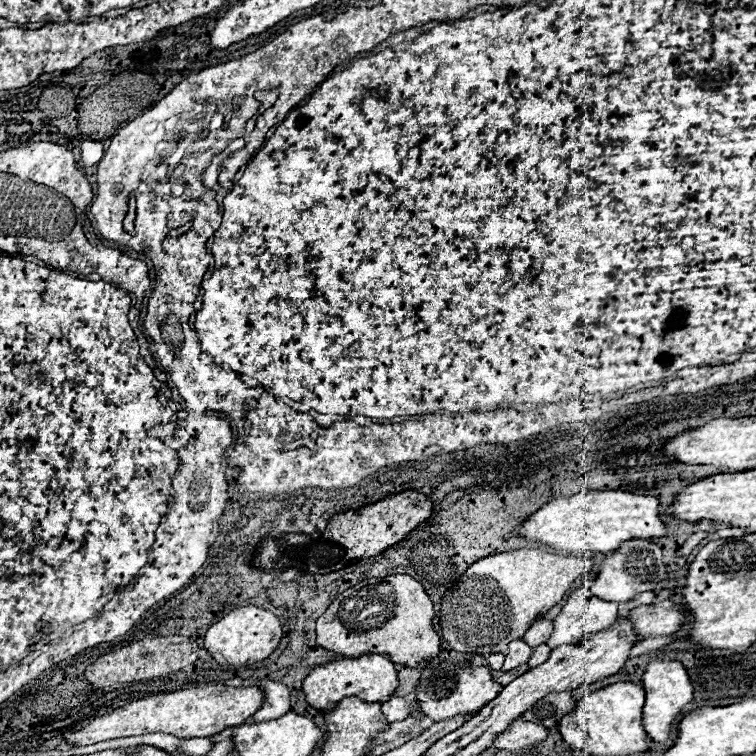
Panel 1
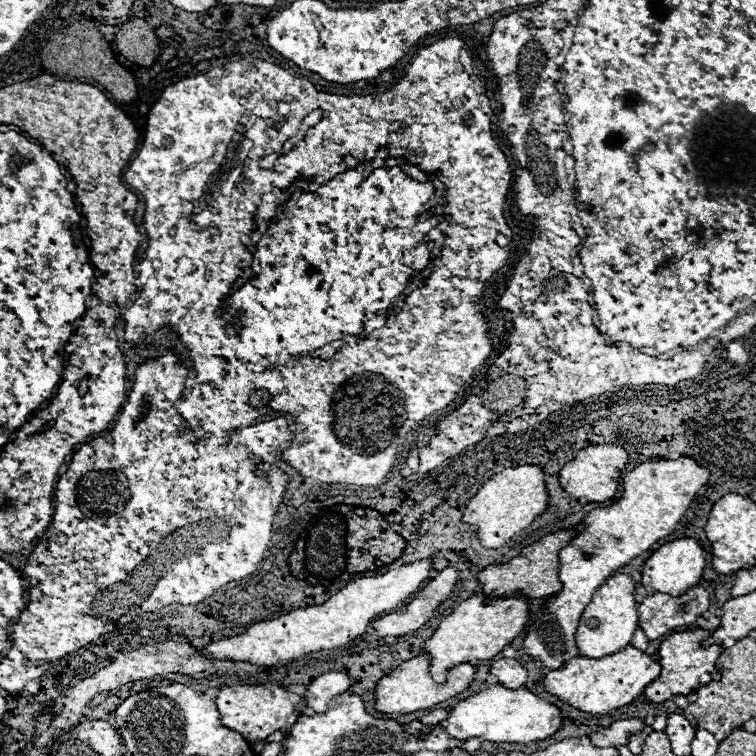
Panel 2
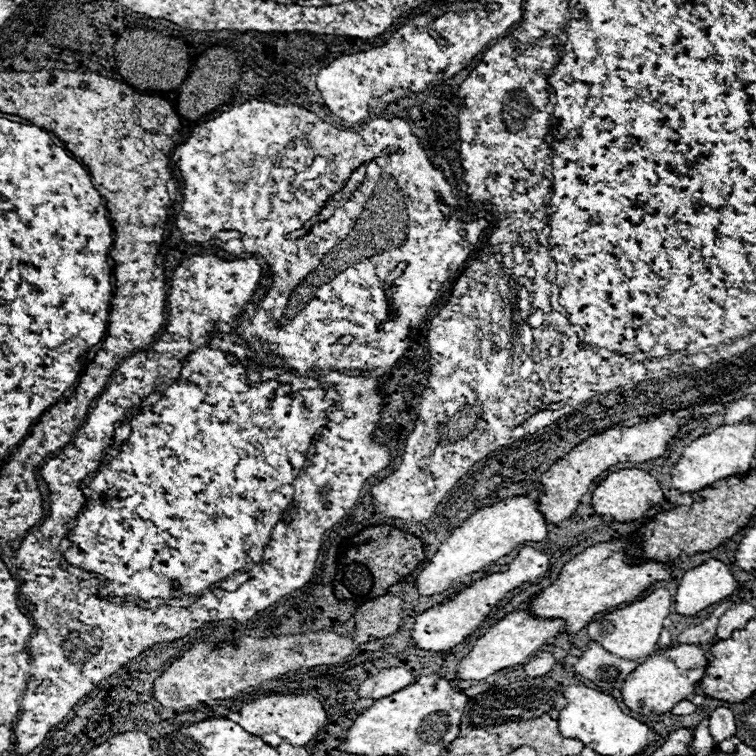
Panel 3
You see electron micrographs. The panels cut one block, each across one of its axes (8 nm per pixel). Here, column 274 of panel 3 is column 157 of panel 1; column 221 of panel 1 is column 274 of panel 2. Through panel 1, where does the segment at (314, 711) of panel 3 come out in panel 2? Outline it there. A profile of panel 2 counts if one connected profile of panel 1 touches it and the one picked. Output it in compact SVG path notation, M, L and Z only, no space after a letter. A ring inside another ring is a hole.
M276 684L270 686L226 686L216 696L216 706L220 712L220 718L224 726L230 726L230 730L238 730L242 738L246 738L250 744L268 738L272 732L288 728L296 720L296 704L290 700L290 694Z

